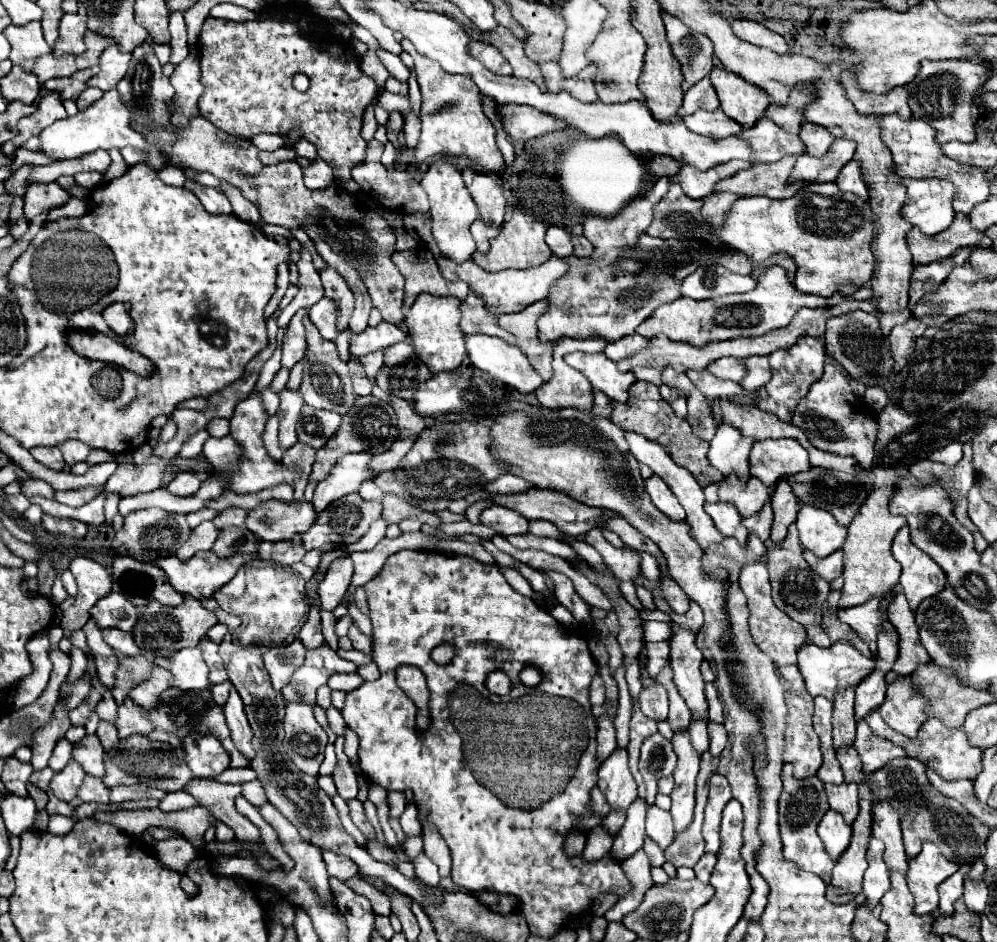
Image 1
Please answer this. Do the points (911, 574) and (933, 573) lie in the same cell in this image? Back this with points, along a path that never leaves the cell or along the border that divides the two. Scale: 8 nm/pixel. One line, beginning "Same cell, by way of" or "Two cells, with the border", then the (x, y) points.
Same cell, by way of (921, 572)

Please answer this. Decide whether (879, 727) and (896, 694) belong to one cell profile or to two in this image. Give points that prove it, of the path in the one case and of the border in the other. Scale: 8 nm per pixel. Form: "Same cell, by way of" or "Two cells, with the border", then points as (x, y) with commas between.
Two cells, with the border (878, 709), (884, 722), (893, 730), (896, 730), (896, 732), (911, 739), (917, 738), (921, 725), (928, 718)

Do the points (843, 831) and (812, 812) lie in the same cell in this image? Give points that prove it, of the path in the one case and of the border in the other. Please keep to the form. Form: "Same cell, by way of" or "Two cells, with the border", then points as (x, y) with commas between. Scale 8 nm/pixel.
Two cells, with the border (831, 809), (824, 814), (822, 821), (818, 824), (817, 833), (820, 840), (824, 843), (828, 856), (835, 863)

